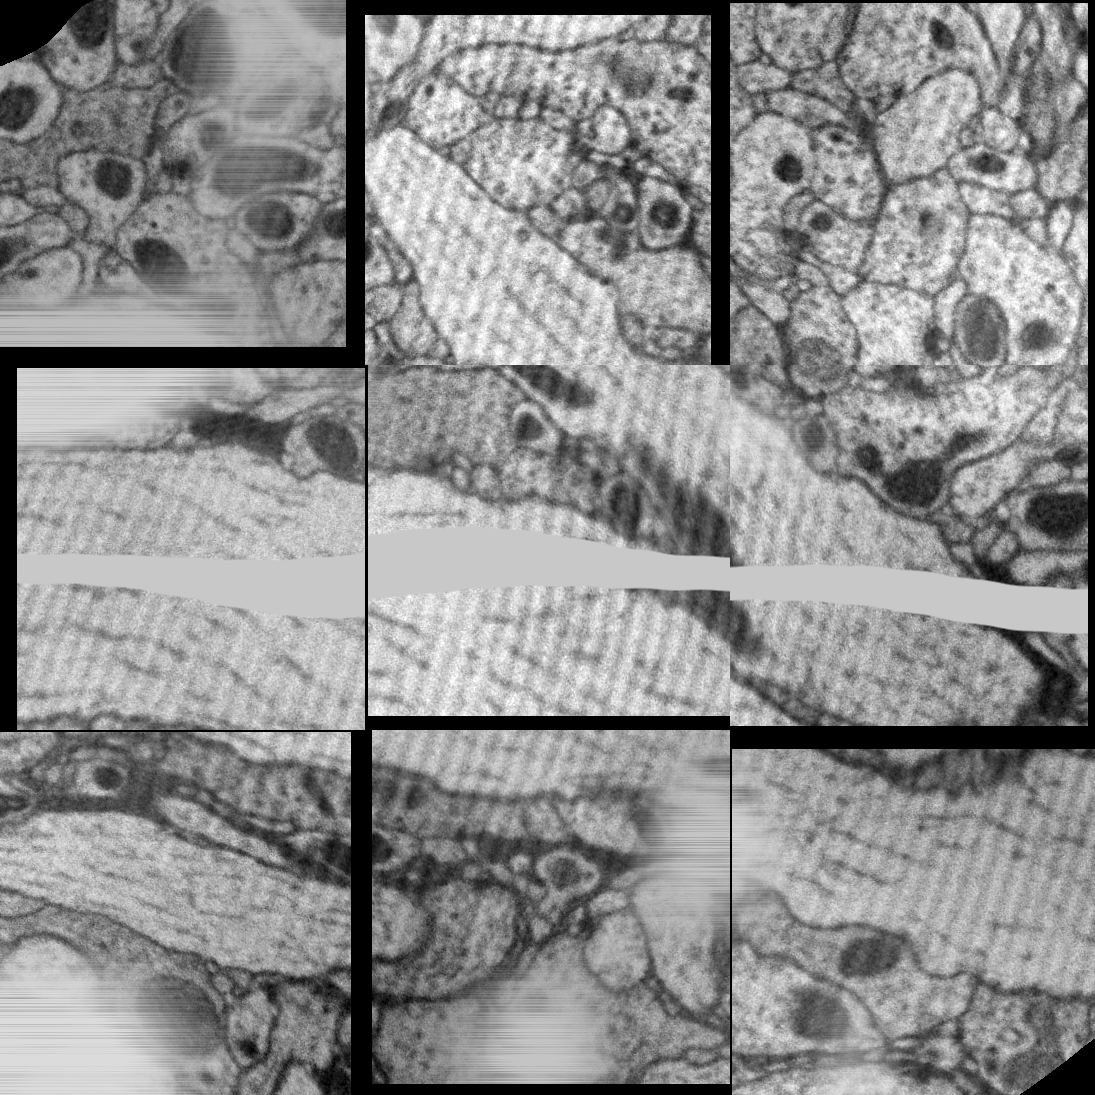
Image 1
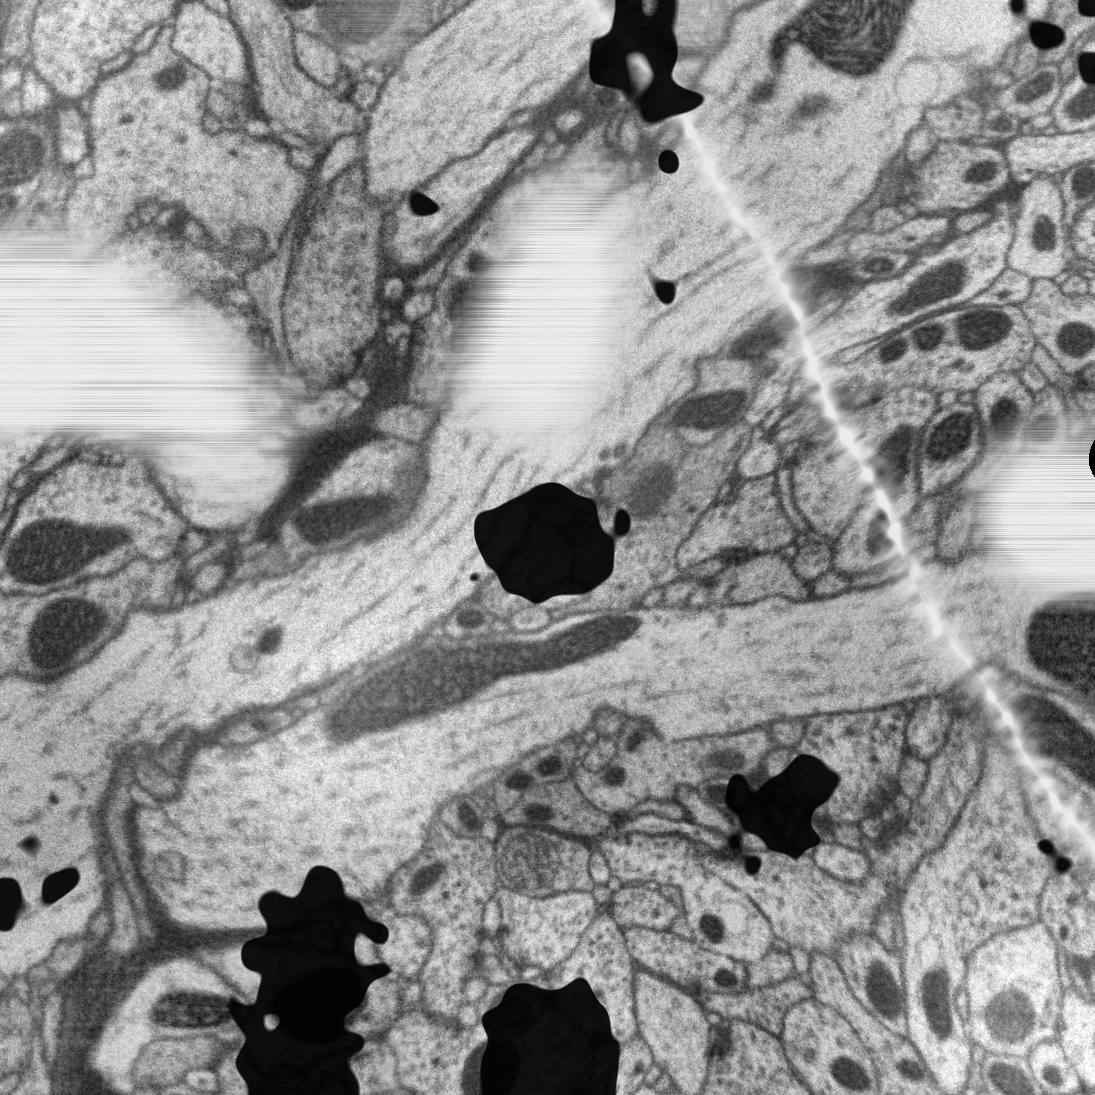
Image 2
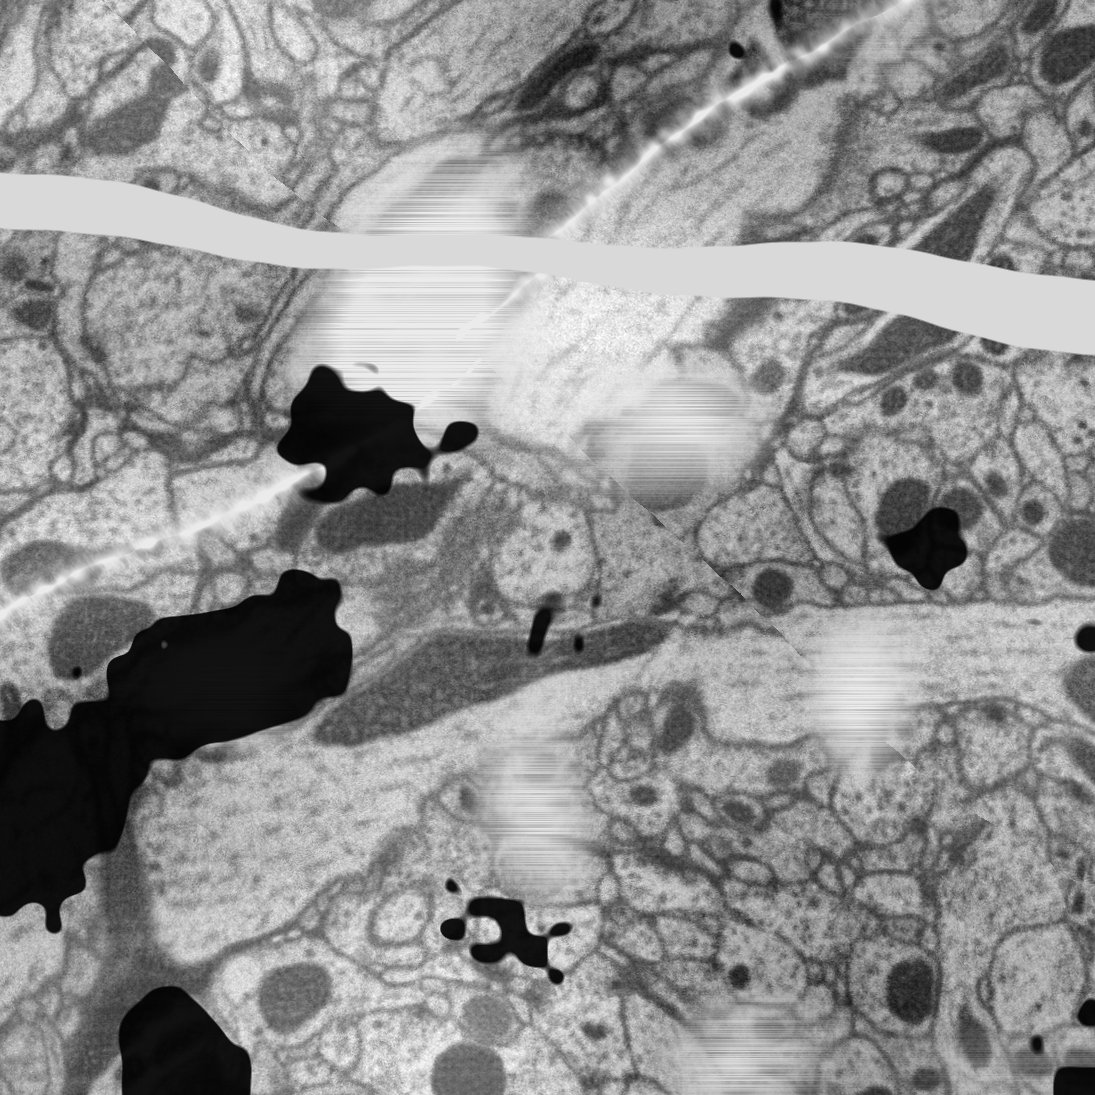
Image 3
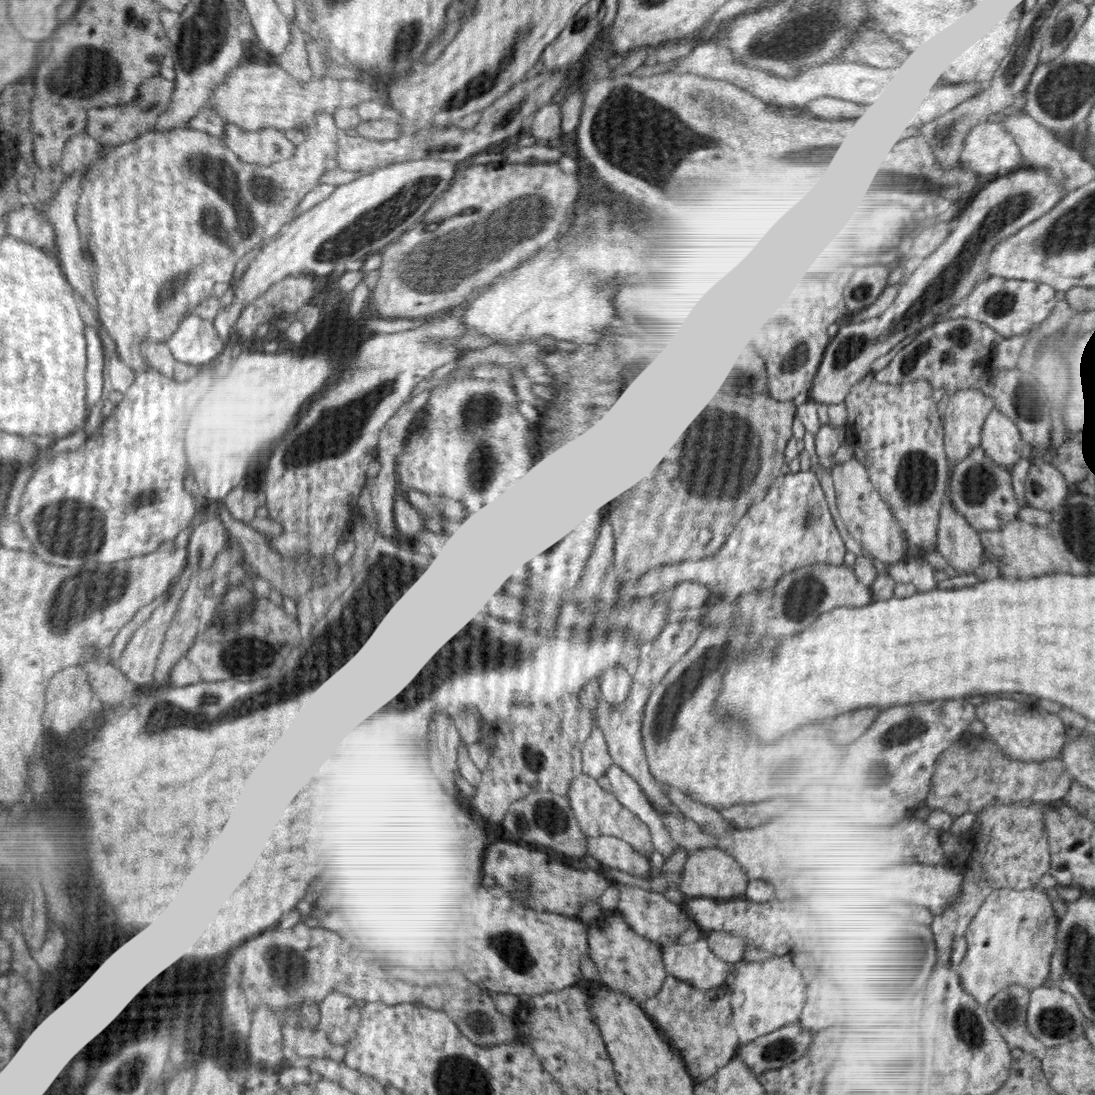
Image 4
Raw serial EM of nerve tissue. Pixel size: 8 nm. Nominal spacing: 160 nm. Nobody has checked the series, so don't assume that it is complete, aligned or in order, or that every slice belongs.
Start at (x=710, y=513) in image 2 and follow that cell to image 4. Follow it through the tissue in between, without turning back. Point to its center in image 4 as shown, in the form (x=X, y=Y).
(x=792, y=522)

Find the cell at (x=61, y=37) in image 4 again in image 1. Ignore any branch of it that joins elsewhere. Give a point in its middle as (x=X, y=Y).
(x=431, y=1056)

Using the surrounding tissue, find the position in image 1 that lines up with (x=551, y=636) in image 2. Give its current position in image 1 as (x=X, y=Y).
(x=591, y=421)

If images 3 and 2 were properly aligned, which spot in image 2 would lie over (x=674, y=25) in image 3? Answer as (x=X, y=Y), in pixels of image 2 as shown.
(x=702, y=23)

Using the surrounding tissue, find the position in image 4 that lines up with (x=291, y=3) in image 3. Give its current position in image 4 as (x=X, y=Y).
(x=280, y=2)

